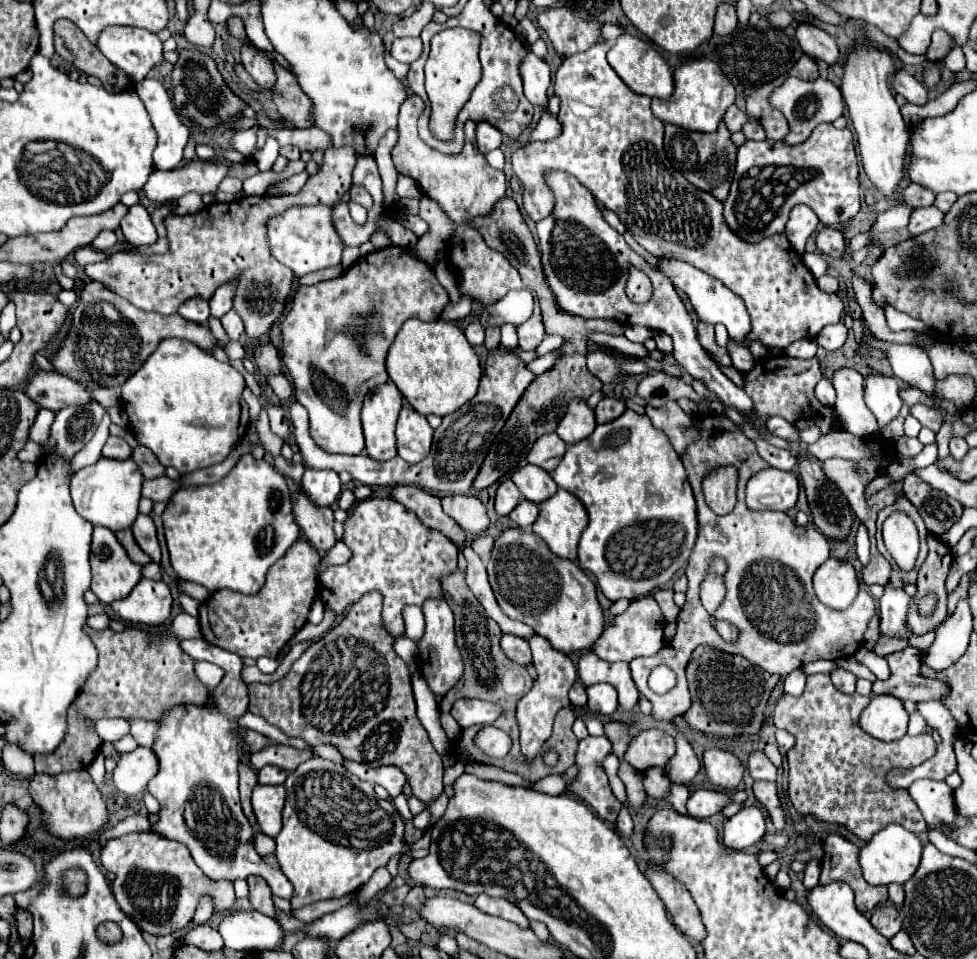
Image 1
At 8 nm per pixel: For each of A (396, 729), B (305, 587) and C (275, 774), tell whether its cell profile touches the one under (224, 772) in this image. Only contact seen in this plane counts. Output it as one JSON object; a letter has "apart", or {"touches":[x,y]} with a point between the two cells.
{"A":{"touches":[248,696]},"B":{"touches":[221,648]},"C":"apart"}

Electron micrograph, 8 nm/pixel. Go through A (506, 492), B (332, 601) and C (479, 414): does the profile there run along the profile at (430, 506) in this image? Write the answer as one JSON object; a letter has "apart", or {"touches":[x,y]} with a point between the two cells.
{"A":"apart","B":{"touches":[422,521]},"C":{"touches":[417,486]}}

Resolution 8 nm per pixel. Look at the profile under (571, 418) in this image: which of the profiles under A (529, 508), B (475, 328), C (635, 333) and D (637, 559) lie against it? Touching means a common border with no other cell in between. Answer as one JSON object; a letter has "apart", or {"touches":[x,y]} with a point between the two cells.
{"A":"apart","B":"apart","C":"apart","D":{"touches":[585,438]}}

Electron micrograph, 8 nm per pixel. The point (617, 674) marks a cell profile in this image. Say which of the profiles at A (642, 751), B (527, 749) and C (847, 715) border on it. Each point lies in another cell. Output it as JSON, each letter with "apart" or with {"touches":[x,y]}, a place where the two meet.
{"A":"apart","B":{"touches":[577,672]},"C":"apart"}

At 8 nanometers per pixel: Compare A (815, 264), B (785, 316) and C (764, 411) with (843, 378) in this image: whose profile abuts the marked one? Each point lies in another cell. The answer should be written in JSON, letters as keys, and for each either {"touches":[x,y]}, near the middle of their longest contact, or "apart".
{"A":"apart","B":"apart","C":{"touches":[836,417]}}

